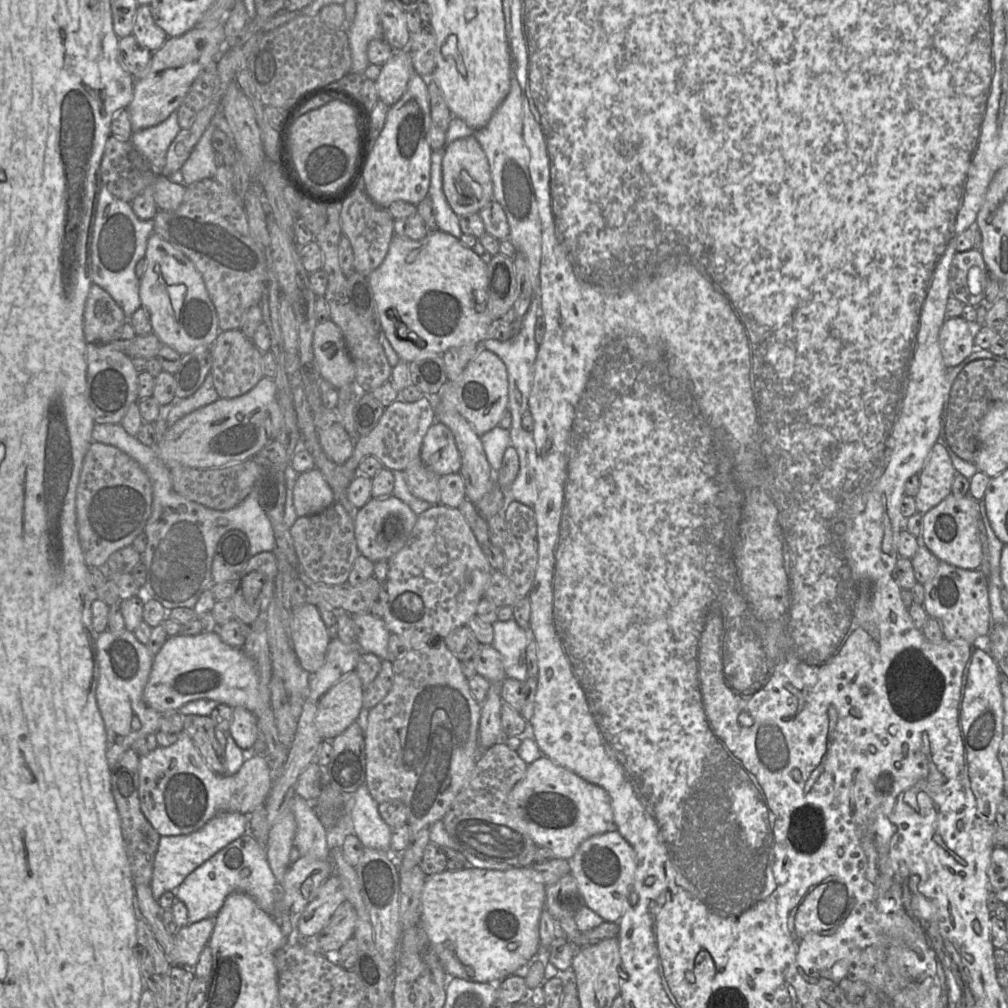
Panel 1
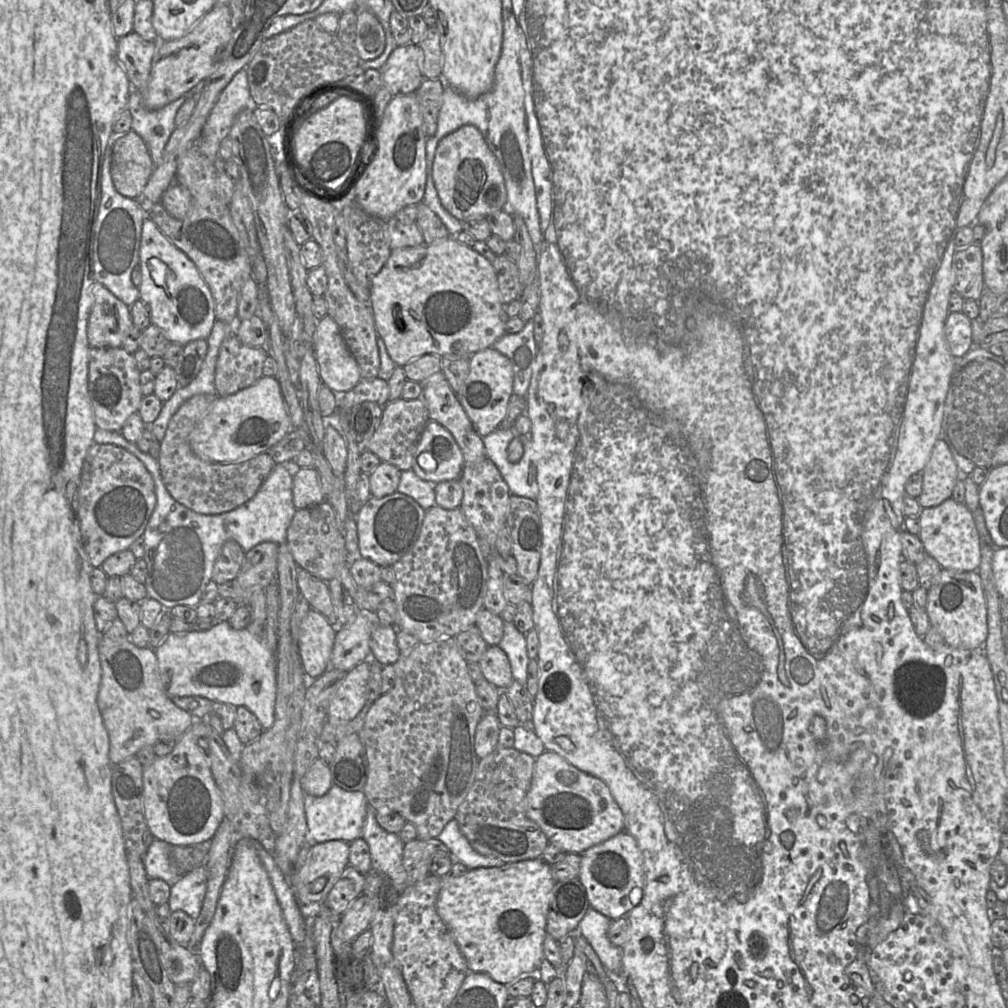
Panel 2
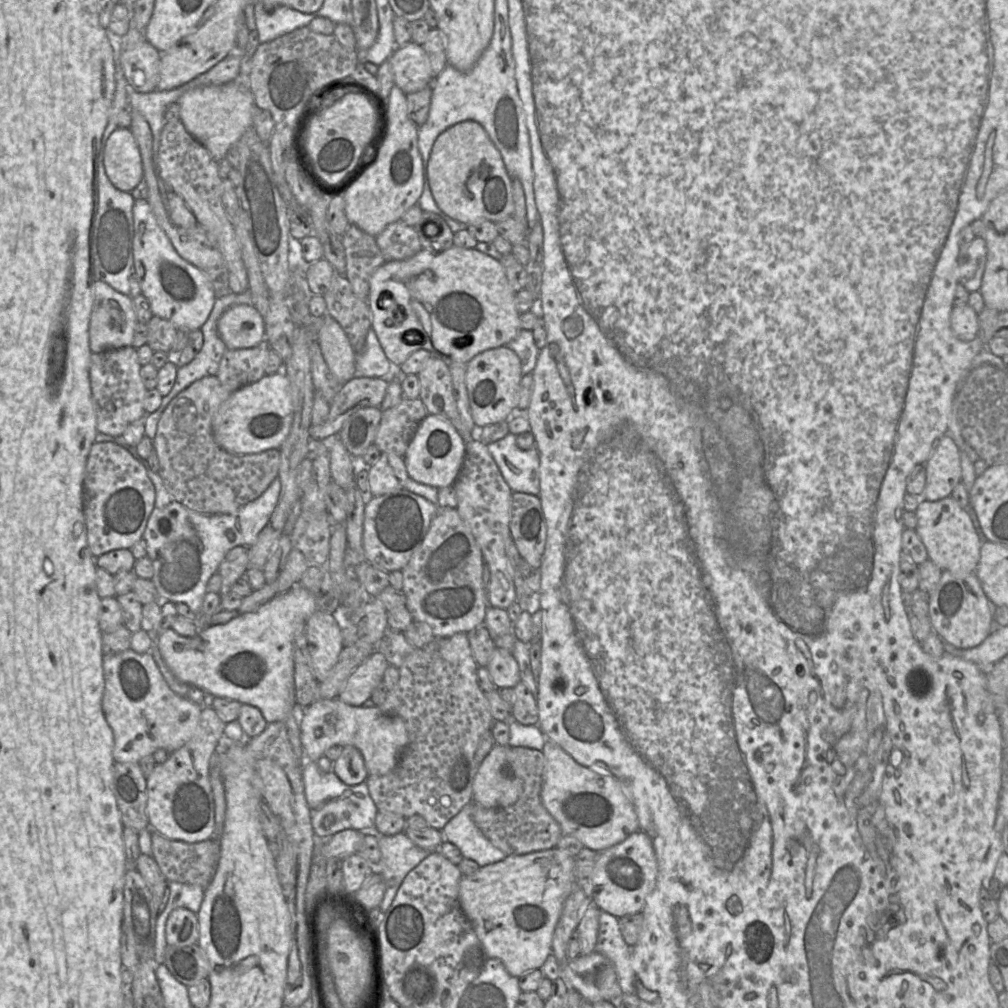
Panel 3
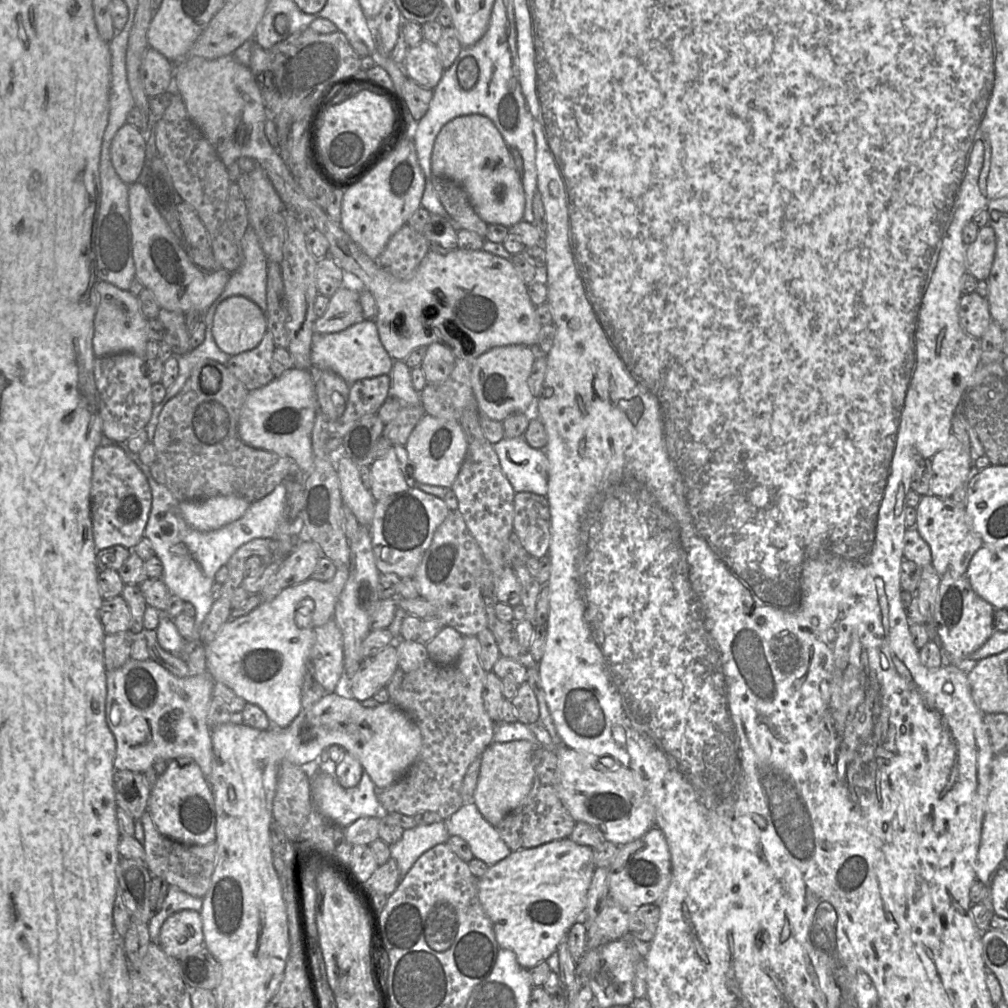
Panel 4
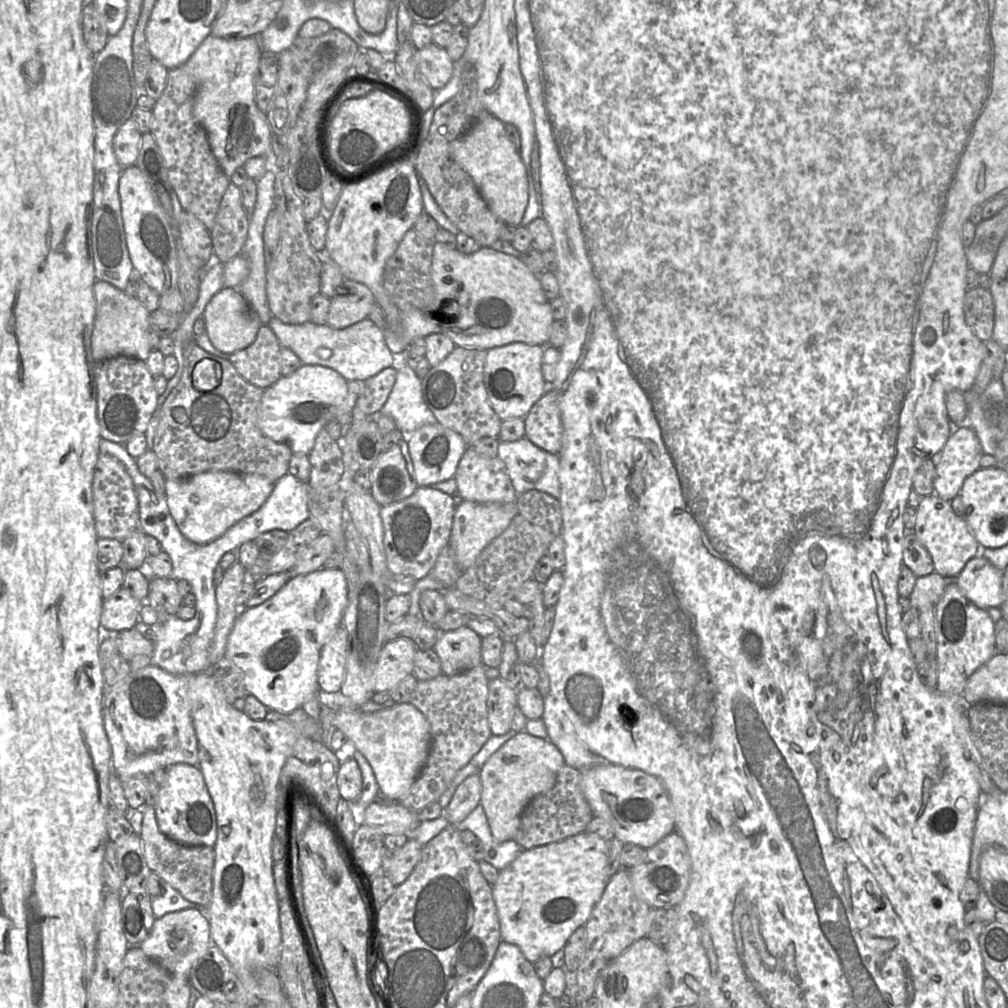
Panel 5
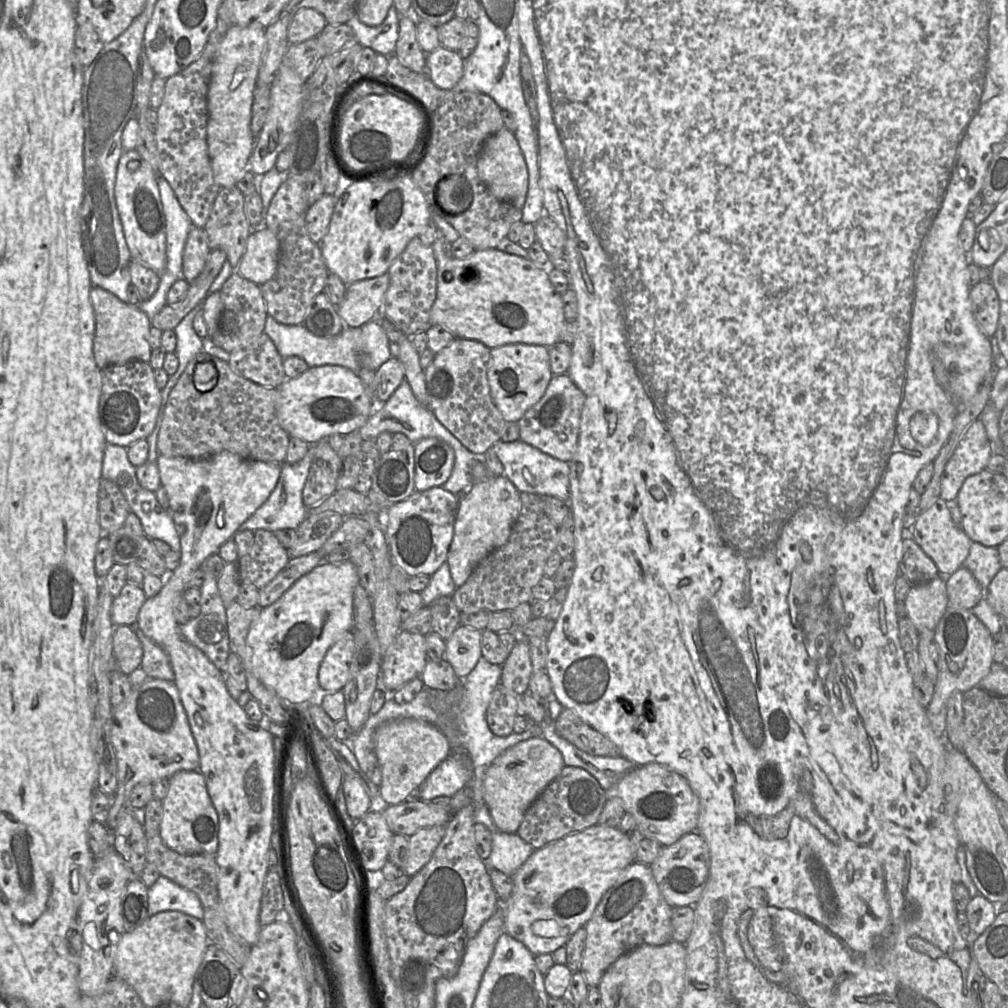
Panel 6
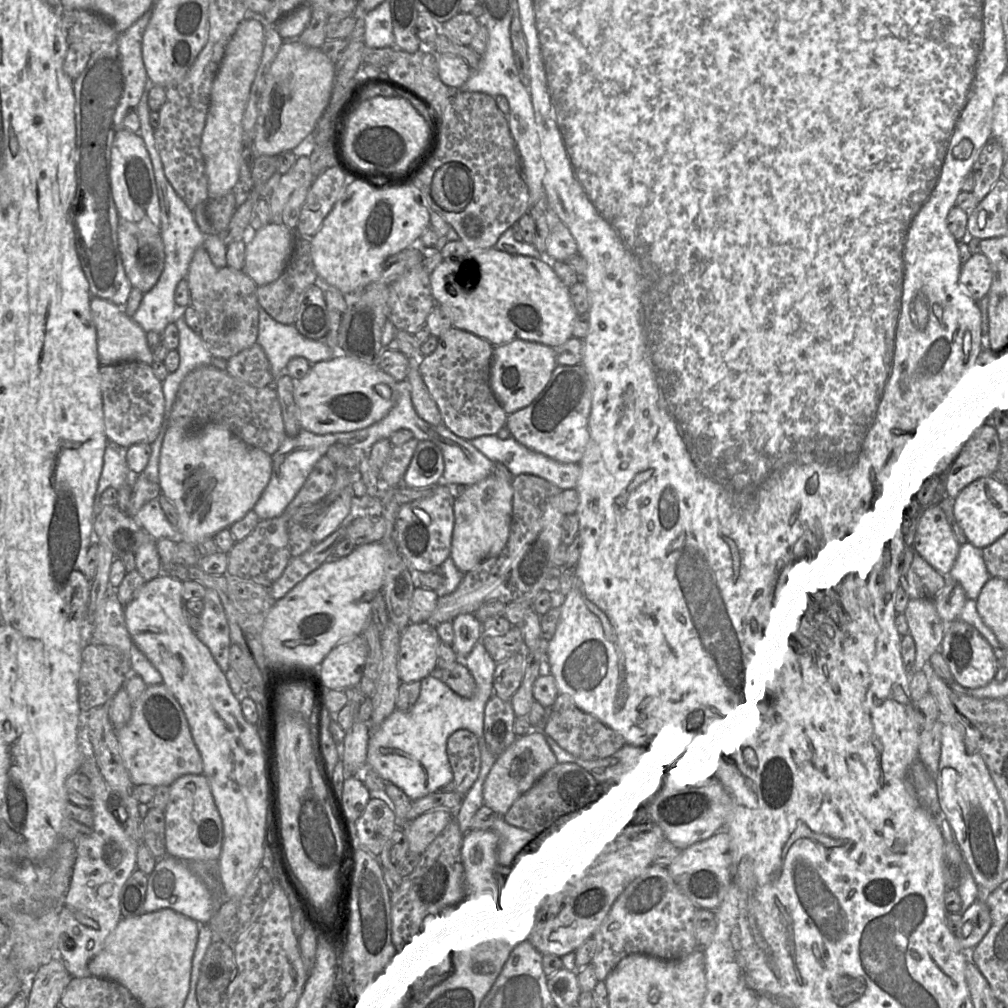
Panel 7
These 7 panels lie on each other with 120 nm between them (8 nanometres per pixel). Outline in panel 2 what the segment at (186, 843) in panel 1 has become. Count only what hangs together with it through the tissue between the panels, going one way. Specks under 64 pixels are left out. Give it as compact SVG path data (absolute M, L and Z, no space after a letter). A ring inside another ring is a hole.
M154 839L143 857L145 871L149 879L162 879L173 885L185 874L170 859L171 845L160 839Z

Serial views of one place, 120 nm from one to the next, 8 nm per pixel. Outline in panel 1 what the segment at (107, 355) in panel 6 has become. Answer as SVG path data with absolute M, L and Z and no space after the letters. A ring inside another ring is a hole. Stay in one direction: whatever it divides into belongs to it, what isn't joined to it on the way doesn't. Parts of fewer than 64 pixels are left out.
M92 283L83 311L83 333L87 343L106 344L126 320L115 300L99 285Z

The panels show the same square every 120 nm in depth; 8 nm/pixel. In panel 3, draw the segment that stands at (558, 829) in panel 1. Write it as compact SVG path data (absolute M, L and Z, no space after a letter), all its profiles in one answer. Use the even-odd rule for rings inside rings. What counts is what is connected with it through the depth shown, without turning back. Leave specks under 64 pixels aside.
M546 739L542 752L545 767L541 801L559 823L562 835L574 836L584 847L601 852L640 829L635 806L616 778L579 764L551 740Z

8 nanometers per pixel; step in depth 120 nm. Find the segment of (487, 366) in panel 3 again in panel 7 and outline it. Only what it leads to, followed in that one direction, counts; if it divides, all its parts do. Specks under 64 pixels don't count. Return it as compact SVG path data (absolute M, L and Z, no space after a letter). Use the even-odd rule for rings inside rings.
M511 341L494 347L490 370L490 388L509 416L529 406L540 395L557 365L554 348L533 341Z

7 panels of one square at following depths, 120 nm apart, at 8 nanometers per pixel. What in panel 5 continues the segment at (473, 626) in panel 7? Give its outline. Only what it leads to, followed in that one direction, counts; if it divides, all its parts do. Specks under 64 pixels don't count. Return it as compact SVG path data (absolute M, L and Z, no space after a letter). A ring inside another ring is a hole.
M467 626L440 633L433 650L440 658L442 674L453 676L482 665L481 640Z

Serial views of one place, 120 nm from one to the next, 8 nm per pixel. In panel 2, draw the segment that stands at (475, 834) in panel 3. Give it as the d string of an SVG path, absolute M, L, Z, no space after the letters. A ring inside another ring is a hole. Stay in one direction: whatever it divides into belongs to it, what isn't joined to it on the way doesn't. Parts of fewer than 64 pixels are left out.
M454 818L445 825L437 838L449 848L454 860L463 862L469 869L491 868L506 864L497 858L484 856L475 851L461 833L458 822Z

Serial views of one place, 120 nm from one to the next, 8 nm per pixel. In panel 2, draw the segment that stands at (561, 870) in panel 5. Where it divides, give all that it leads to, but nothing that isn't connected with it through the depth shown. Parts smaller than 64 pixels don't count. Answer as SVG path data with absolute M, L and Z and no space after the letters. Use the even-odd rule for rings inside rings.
M541 859L506 863L498 867L480 867L460 876L442 878L436 910L454 937L469 972L484 973L494 981L507 985L524 973L537 973L544 959L543 942L547 935L547 914L555 882L550 865Z

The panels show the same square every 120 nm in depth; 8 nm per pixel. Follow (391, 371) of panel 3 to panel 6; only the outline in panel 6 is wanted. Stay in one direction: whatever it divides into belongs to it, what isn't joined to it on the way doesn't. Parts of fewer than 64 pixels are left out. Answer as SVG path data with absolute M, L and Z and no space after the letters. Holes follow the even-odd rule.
M266 315L264 333L266 333L282 358L301 357L309 367L339 365L358 373L362 368L376 371L392 357L389 339L379 323L379 316L359 327L345 327L341 333L331 337L320 337L311 333L303 324L286 325Z

